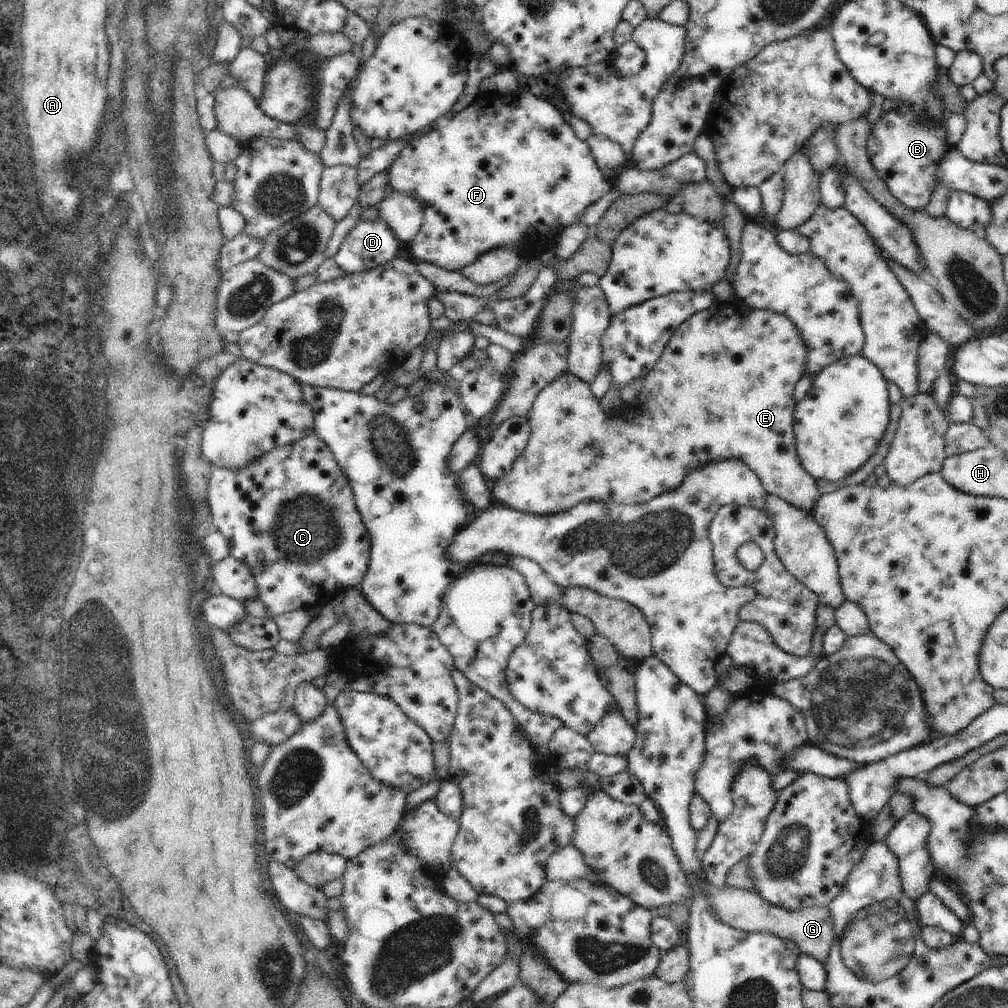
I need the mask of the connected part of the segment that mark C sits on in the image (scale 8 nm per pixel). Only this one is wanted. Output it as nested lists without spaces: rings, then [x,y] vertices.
[[[312,434],[293,444],[286,444],[282,448],[274,448],[260,462],[258,460],[260,458],[254,460],[256,464],[252,462],[252,464],[248,464],[248,466],[244,466],[240,470],[214,467],[208,482],[207,504],[211,513],[212,527],[226,538],[230,548],[230,555],[234,556],[234,559],[238,560],[238,562],[246,562],[250,566],[250,570],[252,570],[252,574],[256,578],[258,598],[268,609],[268,614],[271,615],[270,619],[273,616],[290,614],[300,608],[312,608],[316,604],[324,606],[340,592],[345,592],[360,585],[369,567],[371,538],[354,502],[352,487],[348,484],[346,475],[340,470],[339,464],[336,462],[333,452],[328,448],[328,445],[322,442],[318,435]]]

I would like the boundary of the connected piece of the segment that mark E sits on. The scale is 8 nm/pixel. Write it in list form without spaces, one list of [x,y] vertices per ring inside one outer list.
[[[714,304],[706,310],[693,314],[685,320],[666,343],[662,356],[654,365],[654,368],[646,373],[644,384],[638,396],[632,402],[623,402],[621,411],[614,414],[606,413],[600,407],[599,400],[593,395],[591,385],[566,372],[543,388],[534,399],[532,408],[527,414],[530,423],[530,434],[526,448],[514,461],[511,469],[502,475],[497,481],[490,484],[492,490],[492,502],[502,504],[504,507],[515,511],[525,512],[531,515],[555,515],[574,508],[582,501],[639,505],[650,502],[661,494],[676,490],[684,480],[684,477],[710,463],[725,461],[726,459],[738,459],[750,470],[756,473],[769,495],[785,500],[796,508],[811,511],[817,500],[821,497],[816,479],[802,466],[800,457],[795,447],[795,434],[793,429],[793,412],[796,401],[793,399],[793,390],[796,383],[803,377],[807,363],[807,346],[799,333],[795,322],[786,313],[777,313],[772,309],[754,309],[748,307],[732,308],[730,304]]]

